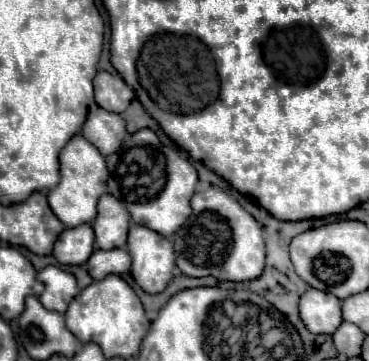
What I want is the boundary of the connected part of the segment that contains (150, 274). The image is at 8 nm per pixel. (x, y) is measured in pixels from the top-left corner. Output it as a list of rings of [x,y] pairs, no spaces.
[[[131,225],[129,229],[129,241],[127,241],[127,251],[131,253],[133,265],[131,265],[131,275],[135,283],[145,291],[145,293],[161,293],[167,283],[173,277],[173,267],[175,267],[175,253],[173,245],[167,237],[143,227],[143,225]]]

